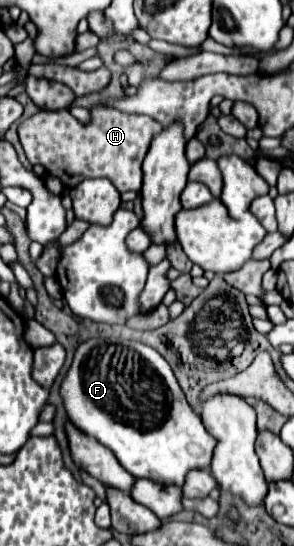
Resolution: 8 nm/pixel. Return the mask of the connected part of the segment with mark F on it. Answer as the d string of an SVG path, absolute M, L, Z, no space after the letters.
M124 338L82 342L60 384L60 396L70 422L110 448L136 478L182 486L188 470L210 466L216 440L186 402L170 364L142 342Z

